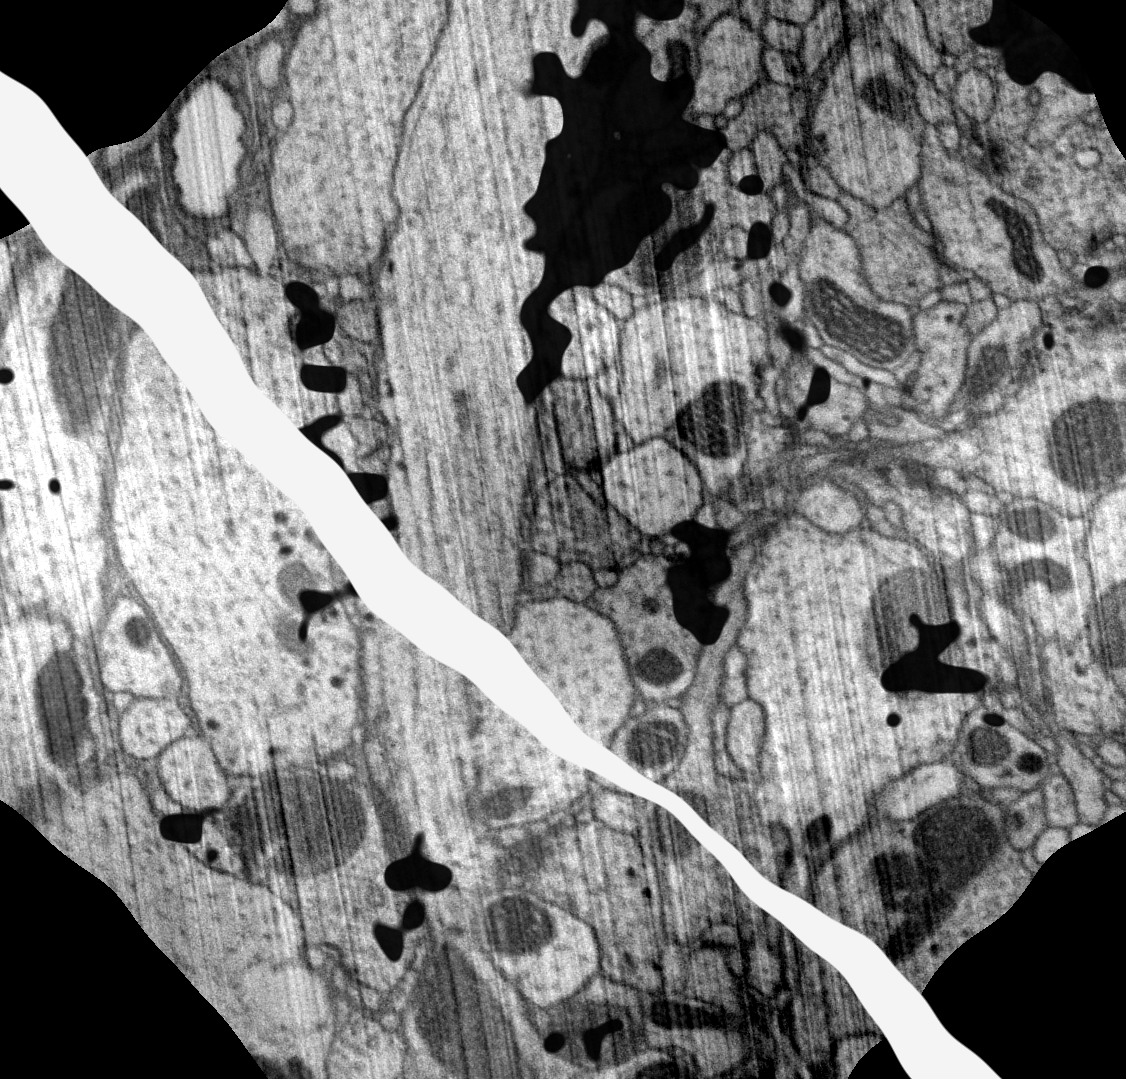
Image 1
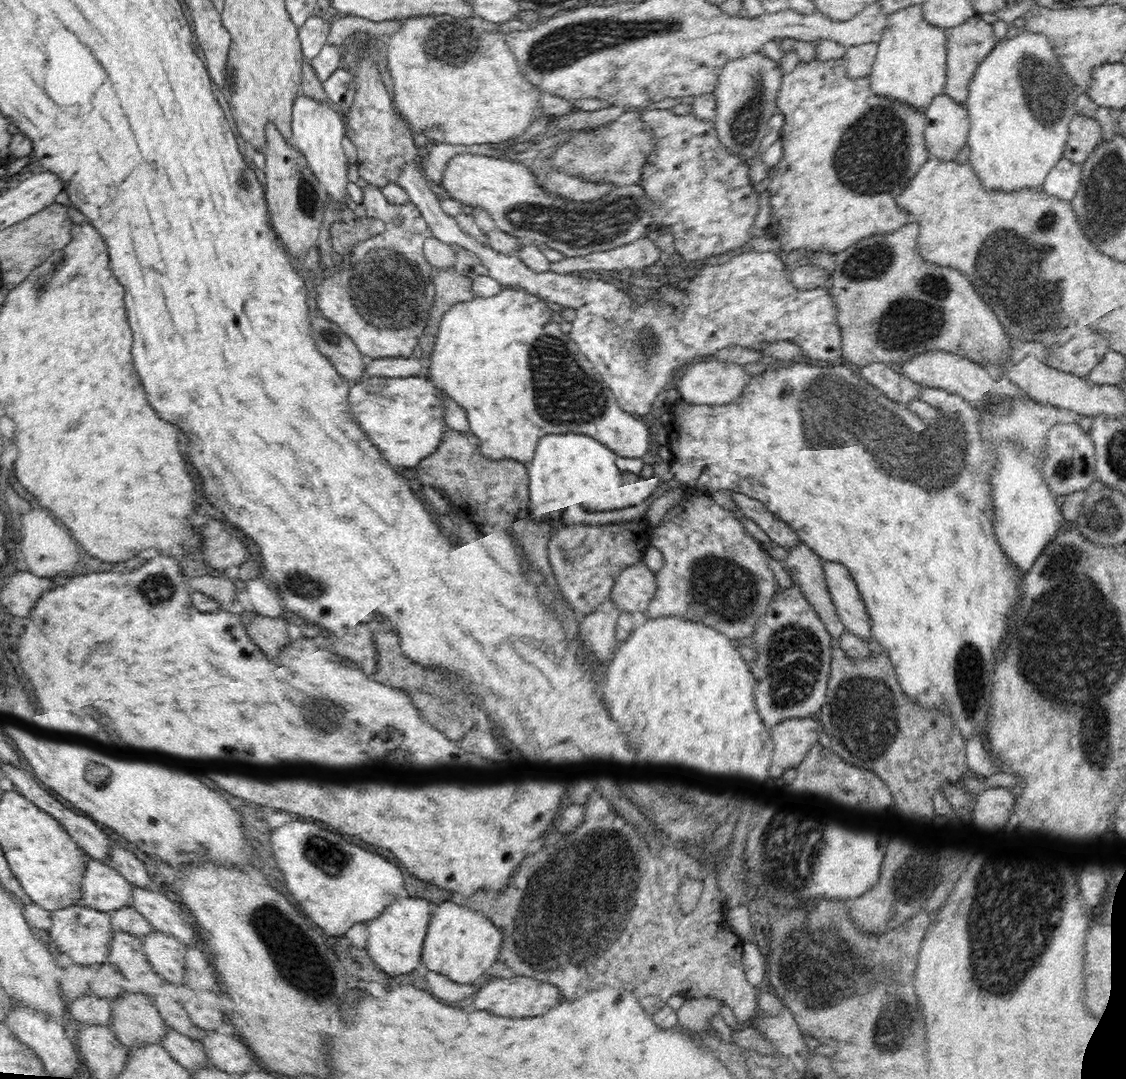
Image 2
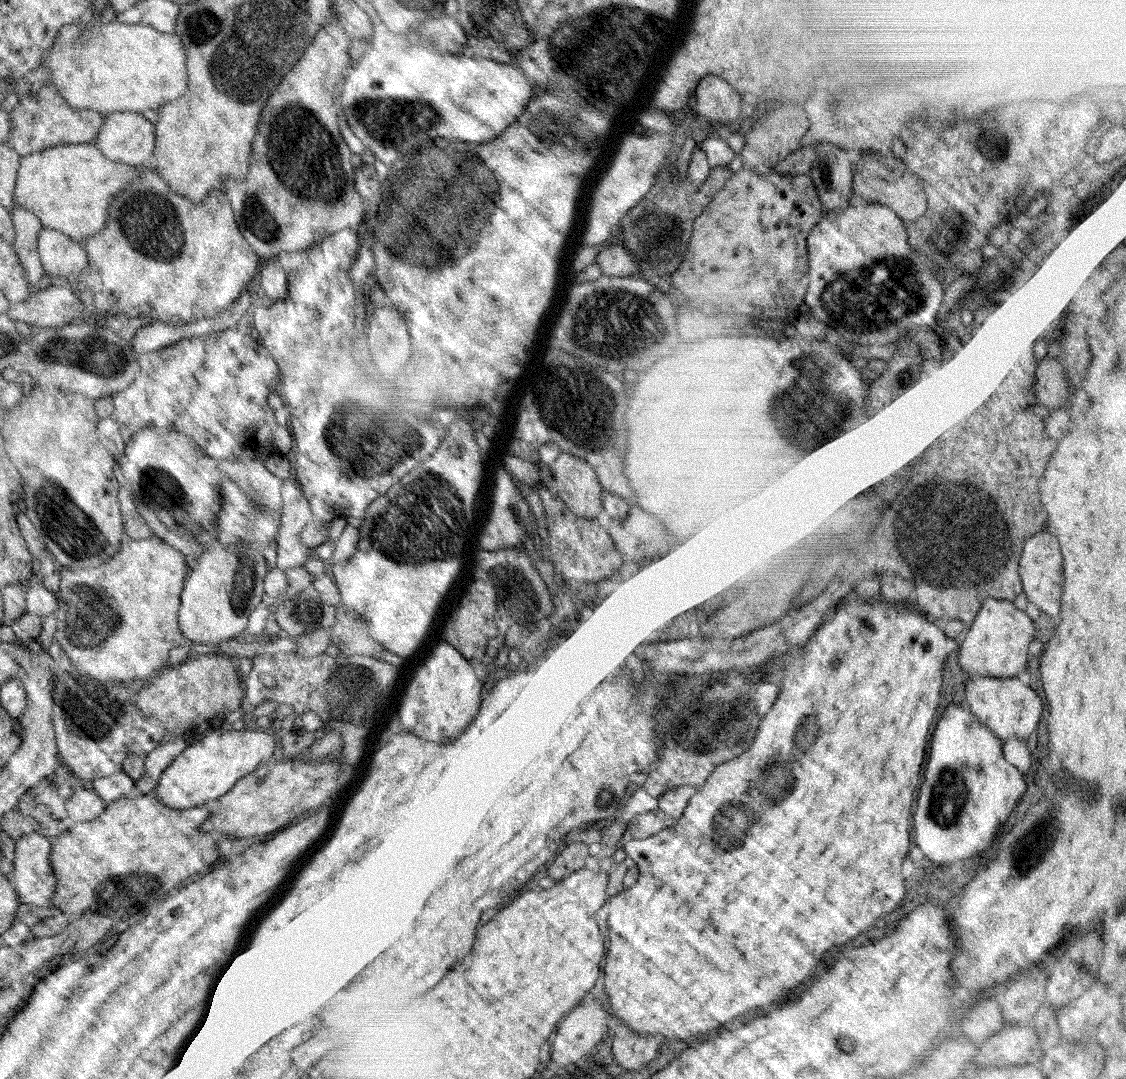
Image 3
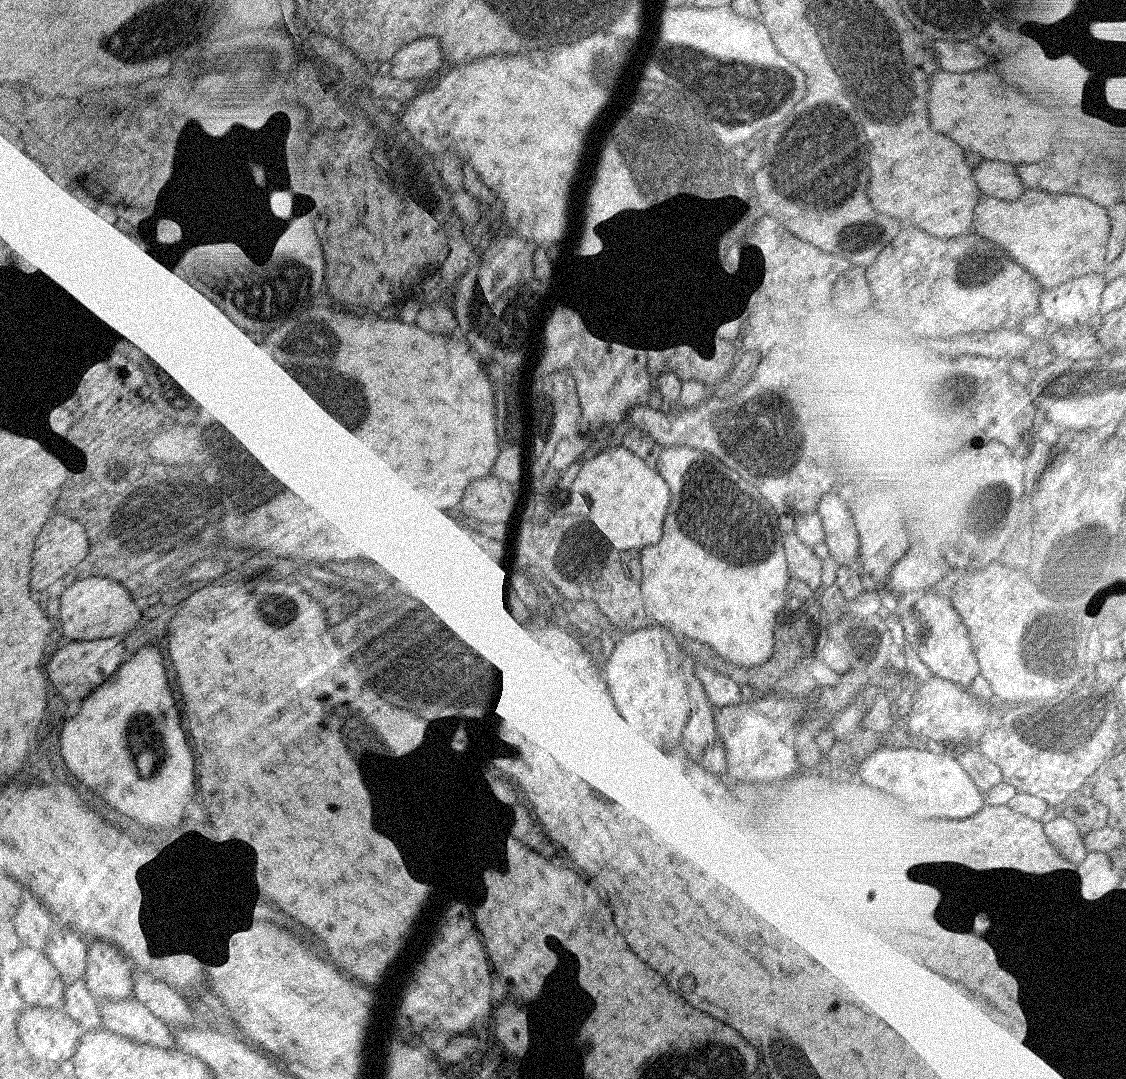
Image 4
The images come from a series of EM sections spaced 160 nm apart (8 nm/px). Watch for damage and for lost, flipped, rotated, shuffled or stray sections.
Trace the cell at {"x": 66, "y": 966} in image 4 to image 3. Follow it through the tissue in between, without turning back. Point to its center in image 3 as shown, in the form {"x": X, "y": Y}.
{"x": 1069, "y": 982}

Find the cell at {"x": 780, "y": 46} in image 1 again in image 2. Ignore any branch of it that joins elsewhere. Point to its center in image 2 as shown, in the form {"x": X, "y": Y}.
{"x": 330, "y": 59}

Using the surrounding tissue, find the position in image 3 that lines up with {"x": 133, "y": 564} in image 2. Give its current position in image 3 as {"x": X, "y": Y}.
{"x": 597, "y": 928}

